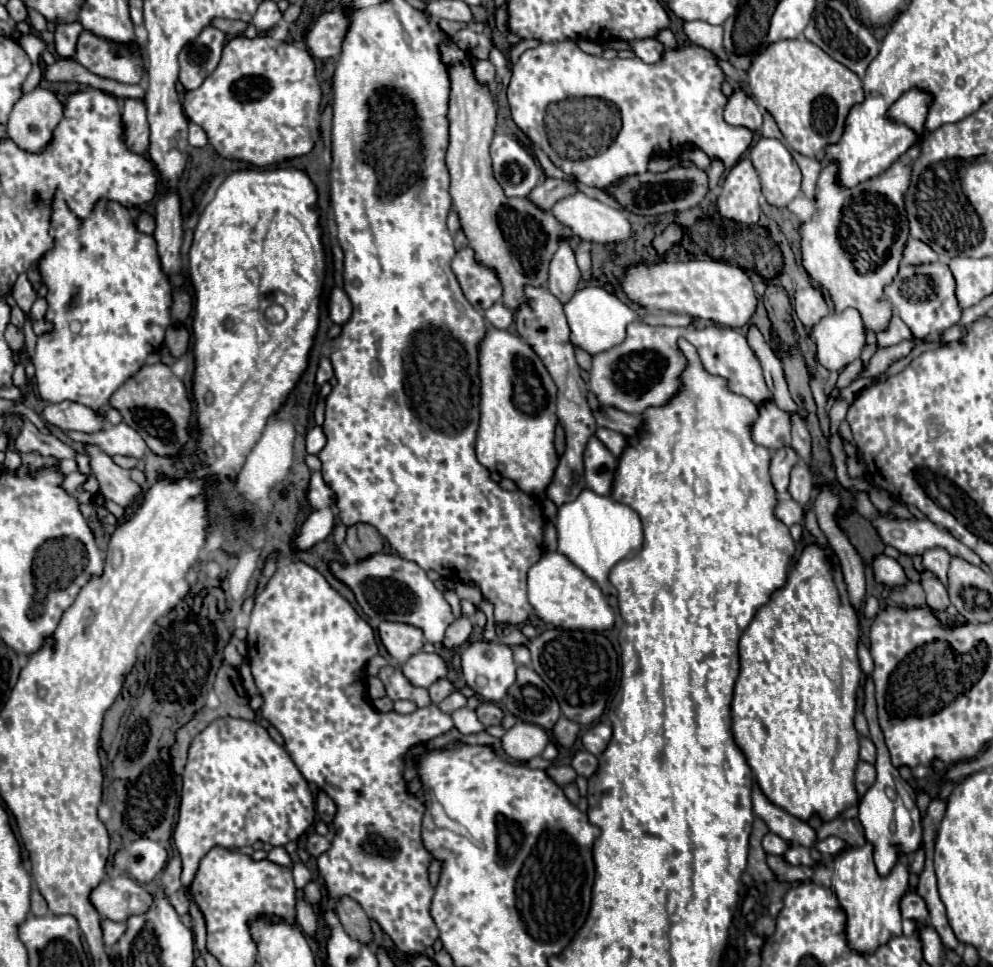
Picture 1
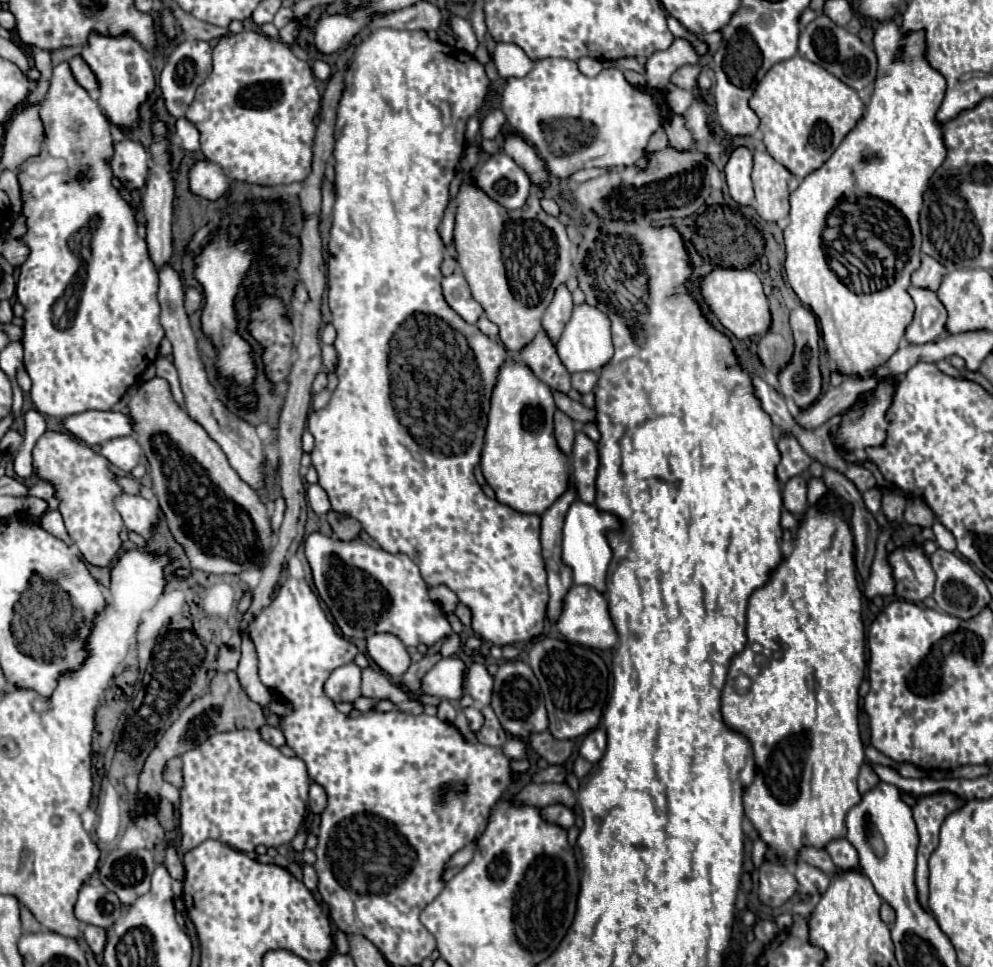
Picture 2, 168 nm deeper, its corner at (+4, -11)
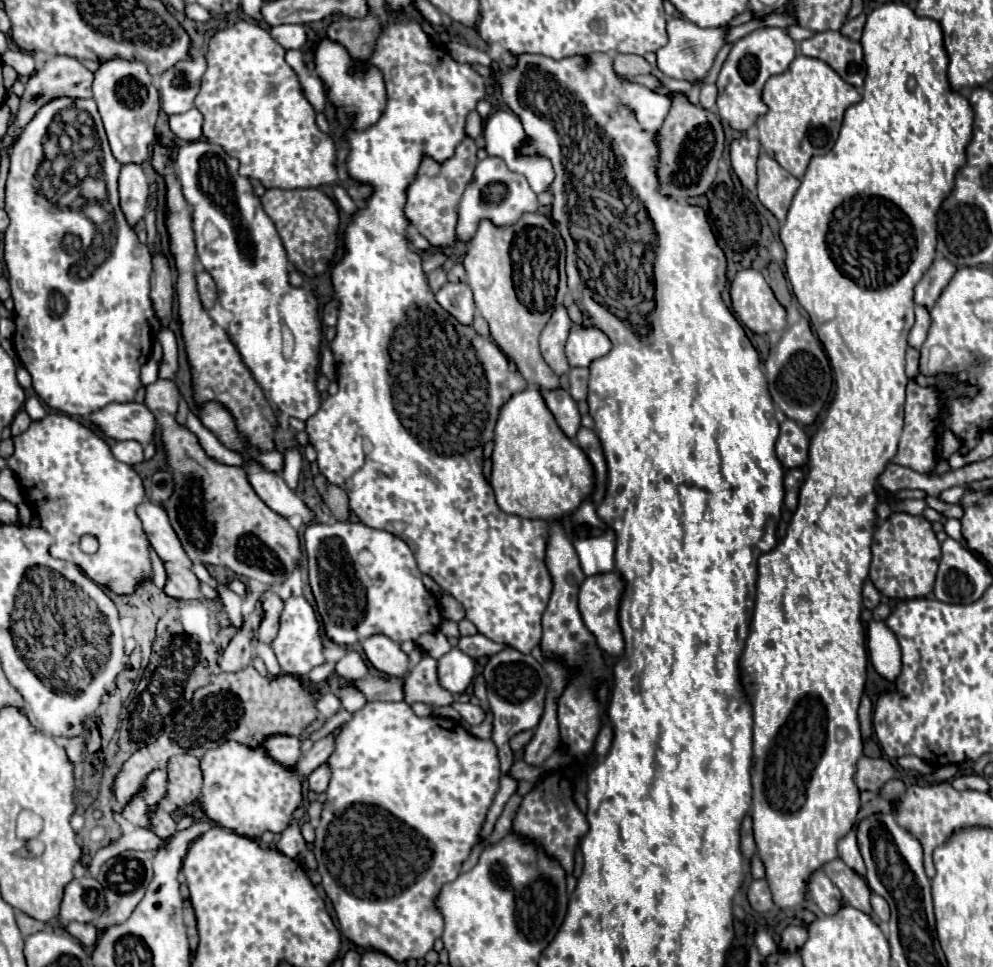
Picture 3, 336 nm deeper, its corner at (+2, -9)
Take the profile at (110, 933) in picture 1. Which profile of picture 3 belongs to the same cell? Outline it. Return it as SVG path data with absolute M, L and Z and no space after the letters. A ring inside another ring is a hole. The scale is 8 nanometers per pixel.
M70 922L64 926L64 930L74 936L82 946L94 946L96 944L96 928L94 924L80 924L80 922Z

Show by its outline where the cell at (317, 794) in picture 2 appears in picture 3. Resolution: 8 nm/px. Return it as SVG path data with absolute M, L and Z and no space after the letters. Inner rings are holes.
M328 762L320 764L320 766L308 776L310 790L314 790L314 792L318 792L318 794L328 788L328 782L330 782L330 766L328 766Z

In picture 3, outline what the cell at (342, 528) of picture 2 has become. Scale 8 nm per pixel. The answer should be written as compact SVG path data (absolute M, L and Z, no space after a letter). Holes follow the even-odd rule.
M322 474L314 478L314 486L318 488L322 500L336 516L336 520L348 520L348 496L344 494L344 490L340 490L340 486L332 486Z

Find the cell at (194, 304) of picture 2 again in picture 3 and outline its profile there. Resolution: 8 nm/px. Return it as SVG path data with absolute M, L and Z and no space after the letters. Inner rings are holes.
M200 272L196 276L196 280L198 280L198 292L200 292L202 306L206 310L210 310L216 304L216 284L208 272Z

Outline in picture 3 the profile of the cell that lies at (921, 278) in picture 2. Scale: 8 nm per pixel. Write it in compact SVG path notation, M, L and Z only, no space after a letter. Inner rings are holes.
M936 258L932 262L930 270L924 274L924 278L916 284L914 302L930 310L934 306L936 298L942 294L942 290L952 280L954 272L956 272L956 266L952 266L952 262L948 262L946 258Z

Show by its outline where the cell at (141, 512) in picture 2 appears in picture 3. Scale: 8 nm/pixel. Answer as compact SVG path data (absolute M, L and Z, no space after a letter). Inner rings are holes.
M142 502L138 506L138 516L144 524L144 532L152 544L152 548L156 550L156 554L160 556L164 568L166 568L166 584L164 584L164 594L170 596L170 598L176 598L176 600L196 600L196 598L202 598L202 592L200 592L200 580L196 578L196 574L192 572L192 566L194 562L188 558L188 554L184 552L184 548L180 546L180 540L176 538L176 532L172 530L170 522L168 522L168 514L166 510L160 506L160 504L152 504L152 502Z

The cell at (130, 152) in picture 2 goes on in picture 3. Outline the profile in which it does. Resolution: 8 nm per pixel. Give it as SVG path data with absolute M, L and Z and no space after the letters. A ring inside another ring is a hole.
M126 164L120 170L120 208L134 228L146 214L148 206L148 180L138 164Z

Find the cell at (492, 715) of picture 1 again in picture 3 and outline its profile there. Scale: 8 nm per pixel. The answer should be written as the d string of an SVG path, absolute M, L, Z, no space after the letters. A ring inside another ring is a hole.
M454 702L452 708L458 710L460 716L462 716L468 724L482 724L484 718L486 718L486 712L484 712L480 706L474 706L474 704L460 704L460 702Z

